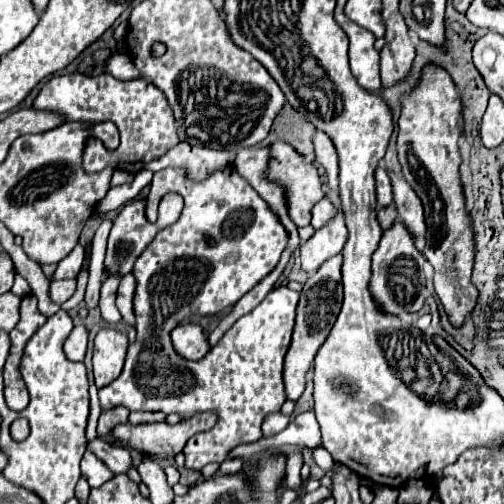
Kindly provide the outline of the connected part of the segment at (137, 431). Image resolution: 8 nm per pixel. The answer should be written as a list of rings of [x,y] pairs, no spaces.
[[[212,411],[198,413],[188,421],[180,421],[176,425],[168,423],[142,423],[142,425],[118,425],[112,435],[116,441],[124,441],[130,449],[136,449],[144,457],[170,459],[176,457],[186,441],[200,433],[208,431],[216,423],[216,415]]]

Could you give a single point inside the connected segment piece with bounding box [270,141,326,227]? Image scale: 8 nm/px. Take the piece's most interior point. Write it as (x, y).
(303, 179)

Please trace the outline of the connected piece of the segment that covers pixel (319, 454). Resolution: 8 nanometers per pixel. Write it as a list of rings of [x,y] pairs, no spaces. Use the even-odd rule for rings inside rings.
[[[320,445],[320,447],[316,447],[312,453],[314,453],[314,461],[316,461],[316,465],[318,465],[318,467],[322,467],[324,471],[328,471],[328,469],[332,467],[334,459],[332,459],[332,455],[330,455],[322,445]]]

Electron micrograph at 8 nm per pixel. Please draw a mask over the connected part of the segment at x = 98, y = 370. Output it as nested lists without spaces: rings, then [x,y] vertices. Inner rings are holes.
[[[102,329],[96,335],[92,365],[94,365],[94,381],[98,389],[106,387],[120,375],[124,367],[126,347],[128,347],[128,337],[120,331]]]

